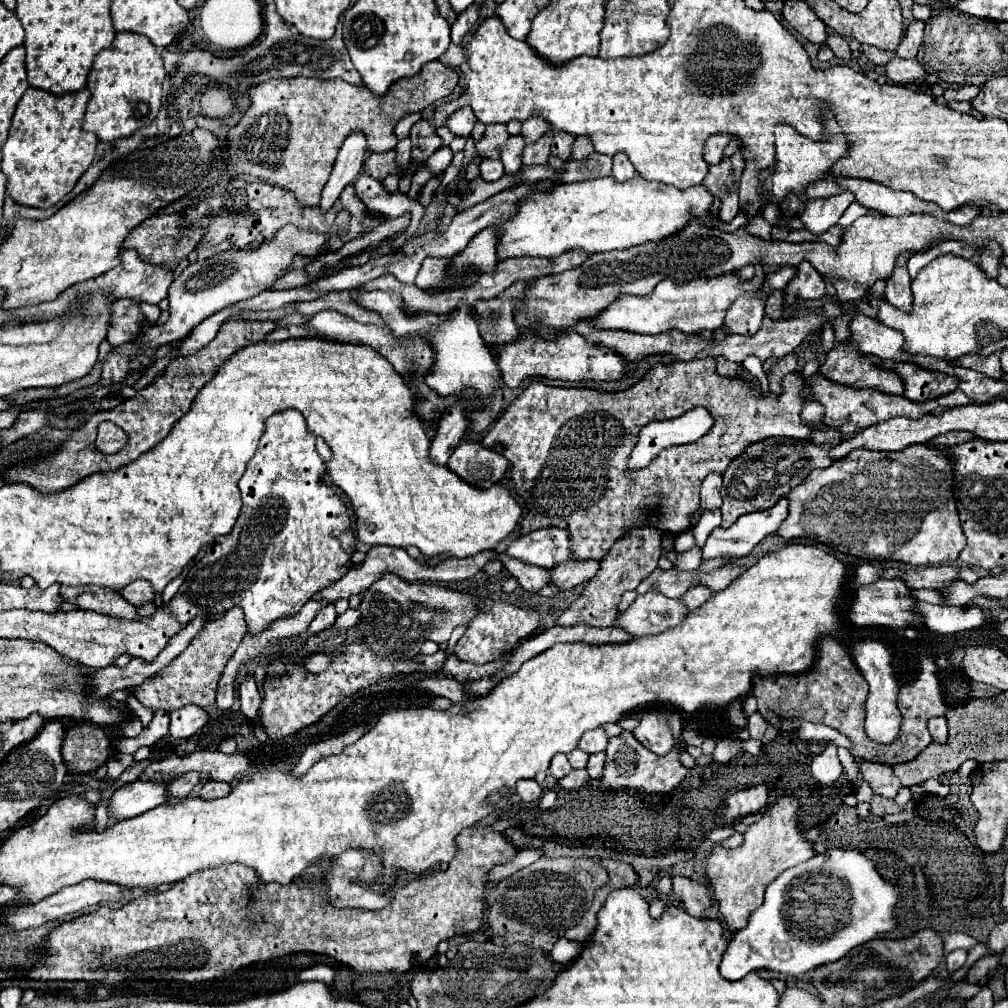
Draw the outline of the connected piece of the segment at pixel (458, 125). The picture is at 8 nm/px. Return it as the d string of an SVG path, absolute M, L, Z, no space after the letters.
M464 106L464 108L460 108L460 110L456 110L454 114L448 116L448 120L446 120L446 128L448 128L450 132L454 132L456 136L464 136L464 138L468 138L470 132L472 132L474 122L476 122L476 116L474 116L472 108Z

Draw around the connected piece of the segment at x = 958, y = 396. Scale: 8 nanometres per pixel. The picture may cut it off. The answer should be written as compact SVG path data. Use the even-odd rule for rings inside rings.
M956 390L956 392L948 394L948 396L942 396L942 398L938 398L938 404L940 404L940 406L948 406L948 408L954 408L954 406L970 404L970 400L966 398L966 394L964 394L962 390Z

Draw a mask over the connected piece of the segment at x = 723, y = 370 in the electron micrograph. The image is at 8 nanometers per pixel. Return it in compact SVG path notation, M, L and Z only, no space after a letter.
M716 356L716 370L720 376L728 376L728 378L746 378L746 372L742 368L742 364L724 360L724 356Z

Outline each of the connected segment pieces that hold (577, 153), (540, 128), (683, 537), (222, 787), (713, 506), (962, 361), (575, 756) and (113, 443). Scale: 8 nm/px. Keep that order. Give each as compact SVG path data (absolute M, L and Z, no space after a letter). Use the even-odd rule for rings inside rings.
M578 136L576 142L574 142L574 146L572 146L570 158L572 158L572 160L584 160L584 158L588 158L592 152L594 152L594 148L592 148L590 140L584 138L584 136Z
M528 118L526 122L522 122L520 136L524 138L524 144L534 144L548 130L550 130L550 124L544 122L542 118Z
M680 532L680 536L676 536L676 552L684 552L684 550L690 550L692 546L696 546L694 542L694 536L692 532Z
M206 782L204 786L202 786L202 790L200 790L200 798L222 798L222 796L226 796L228 792L230 792L232 788L230 788L230 784L226 784L226 782Z
M710 472L710 476L704 478L702 484L702 494L700 494L700 506L704 510L718 510L722 506L722 474Z
M996 354L992 356L982 355L966 355L951 362L953 366L961 366L980 370L982 374L990 376L990 378L1000 378L1000 358Z
M576 748L576 750L572 750L572 752L568 754L568 760L570 760L572 768L586 768L586 762L588 762L588 754Z
M102 422L98 438L96 438L96 450L108 452L108 454L116 454L126 444L128 444L128 434L122 428L118 428L112 422Z

